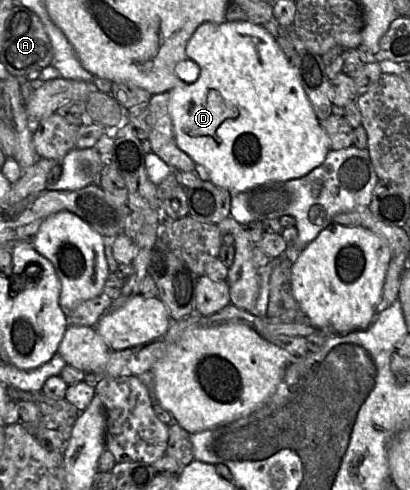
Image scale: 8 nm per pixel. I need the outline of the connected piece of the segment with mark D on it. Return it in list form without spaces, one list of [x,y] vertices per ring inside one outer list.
[[[224,21],[220,24],[202,23],[193,33],[186,45],[186,56],[199,67],[199,76],[192,83],[180,82],[169,91],[168,111],[172,121],[176,145],[186,153],[197,165],[203,166],[209,173],[209,181],[215,186],[226,189],[232,194],[271,181],[287,181],[307,175],[320,166],[330,148],[330,140],[320,125],[309,99],[300,83],[298,73],[284,55],[276,39],[262,26],[248,21]]]

